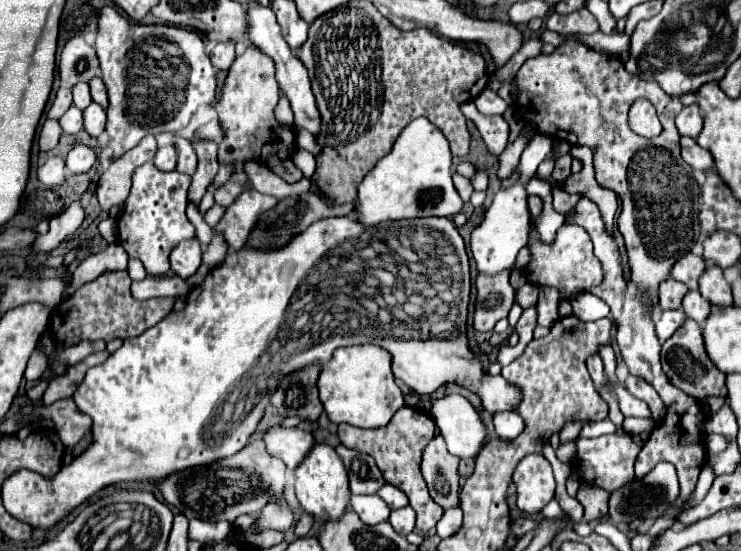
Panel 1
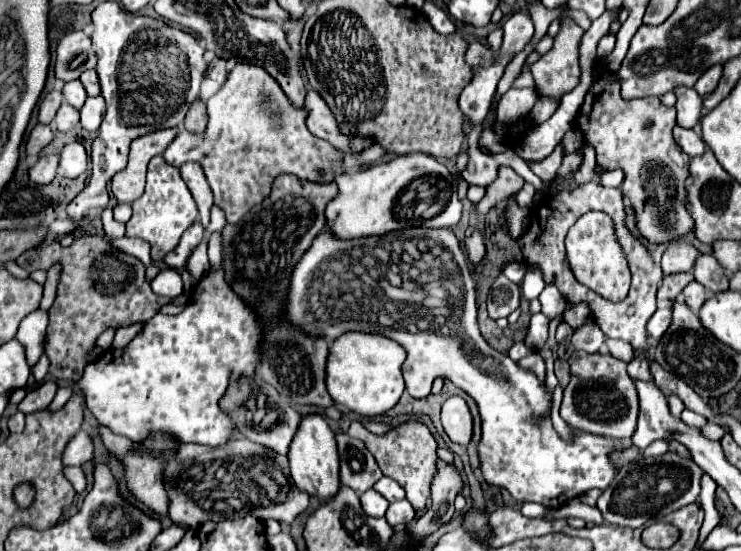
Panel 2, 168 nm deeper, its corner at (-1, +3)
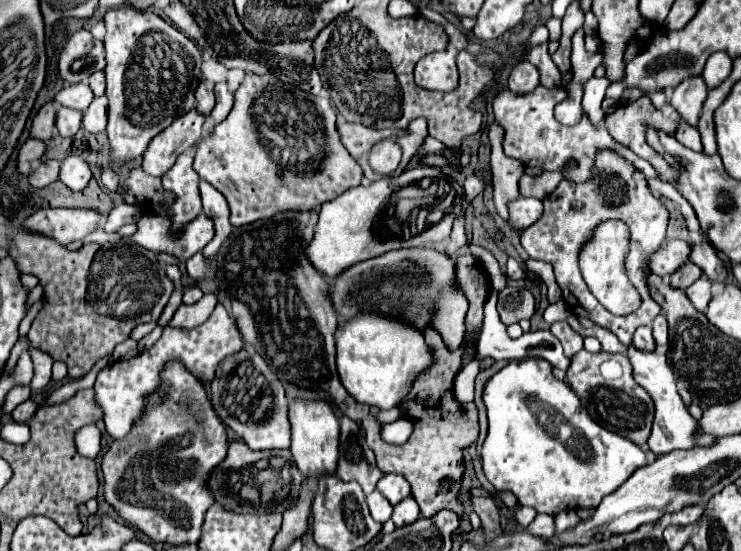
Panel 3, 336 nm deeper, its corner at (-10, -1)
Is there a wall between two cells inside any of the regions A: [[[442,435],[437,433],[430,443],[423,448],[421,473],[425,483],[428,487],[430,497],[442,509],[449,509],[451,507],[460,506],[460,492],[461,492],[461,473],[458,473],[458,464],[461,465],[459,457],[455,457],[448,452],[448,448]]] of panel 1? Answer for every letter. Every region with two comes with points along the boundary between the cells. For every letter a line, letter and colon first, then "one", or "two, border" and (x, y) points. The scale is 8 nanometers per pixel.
A: one

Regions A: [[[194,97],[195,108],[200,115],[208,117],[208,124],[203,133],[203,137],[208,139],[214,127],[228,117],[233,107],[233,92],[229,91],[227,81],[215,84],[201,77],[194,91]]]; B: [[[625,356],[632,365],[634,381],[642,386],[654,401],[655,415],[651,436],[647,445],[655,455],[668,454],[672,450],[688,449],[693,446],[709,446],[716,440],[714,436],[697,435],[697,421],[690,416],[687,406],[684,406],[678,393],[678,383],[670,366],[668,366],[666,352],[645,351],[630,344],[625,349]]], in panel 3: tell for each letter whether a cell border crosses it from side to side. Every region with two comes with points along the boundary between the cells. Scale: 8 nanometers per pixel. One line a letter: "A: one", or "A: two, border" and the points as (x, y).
A: two, border (215, 84), (214, 105), (208, 117)
B: one

